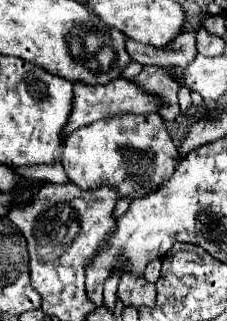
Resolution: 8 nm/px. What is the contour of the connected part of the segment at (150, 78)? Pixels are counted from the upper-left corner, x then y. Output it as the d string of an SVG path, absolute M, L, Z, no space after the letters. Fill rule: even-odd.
M144 66L144 70L134 78L134 82L140 88L146 88L146 92L154 92L154 96L158 96L166 108L162 112L158 112L160 116L164 116L164 120L176 120L180 114L178 108L178 80L174 80L174 76L164 70L162 66Z

